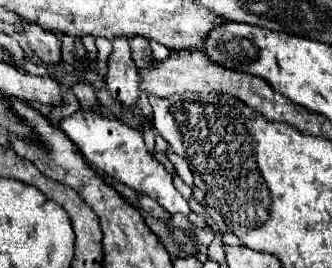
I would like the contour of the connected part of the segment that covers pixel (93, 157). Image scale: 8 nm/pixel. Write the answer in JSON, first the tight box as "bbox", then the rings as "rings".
{"bbox":[60,110,192,214],"rings":[[[78,110],[72,116],[64,118],[60,122],[60,128],[76,144],[76,148],[82,152],[82,156],[92,166],[102,170],[106,176],[130,186],[132,190],[136,190],[140,194],[146,194],[146,196],[158,200],[160,206],[166,208],[170,214],[176,214],[176,212],[190,214],[192,212],[188,206],[188,200],[174,188],[172,174],[164,168],[164,164],[156,162],[150,156],[150,152],[146,150],[140,130],[126,126],[120,118],[108,118],[98,112],[86,112],[86,110]]]}

